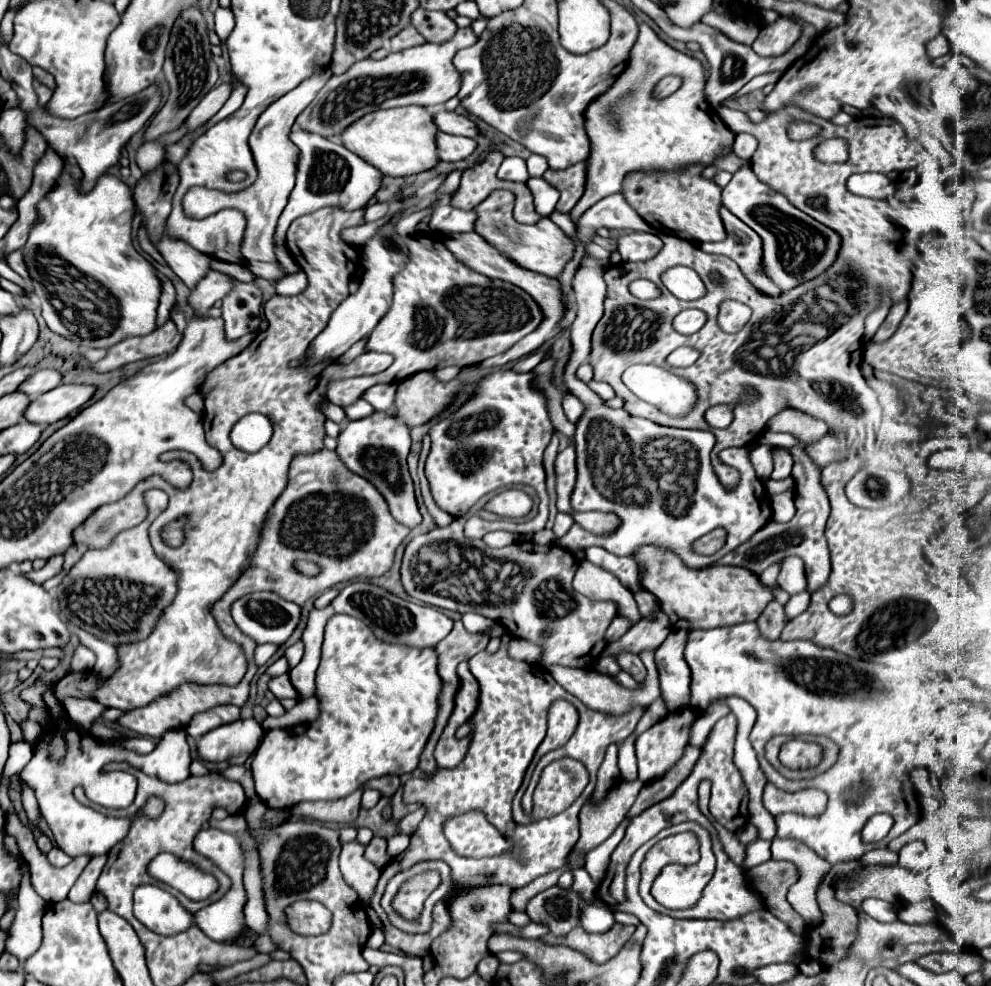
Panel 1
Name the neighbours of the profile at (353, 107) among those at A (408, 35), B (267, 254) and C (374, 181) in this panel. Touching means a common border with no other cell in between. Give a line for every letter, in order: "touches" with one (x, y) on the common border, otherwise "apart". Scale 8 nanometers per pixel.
A: touches (408, 47)
B: touches (312, 99)
C: touches (313, 133)

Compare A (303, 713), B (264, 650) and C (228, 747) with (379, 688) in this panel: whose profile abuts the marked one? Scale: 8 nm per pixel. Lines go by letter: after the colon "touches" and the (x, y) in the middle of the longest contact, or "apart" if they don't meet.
A: touches (301, 722)
B: apart
C: touches (260, 741)

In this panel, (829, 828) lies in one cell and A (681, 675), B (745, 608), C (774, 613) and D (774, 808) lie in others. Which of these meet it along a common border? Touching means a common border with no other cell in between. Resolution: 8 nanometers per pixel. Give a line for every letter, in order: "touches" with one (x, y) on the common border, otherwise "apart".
A: touches (689, 669)
B: touches (726, 625)
C: touches (762, 635)
D: touches (798, 791)

